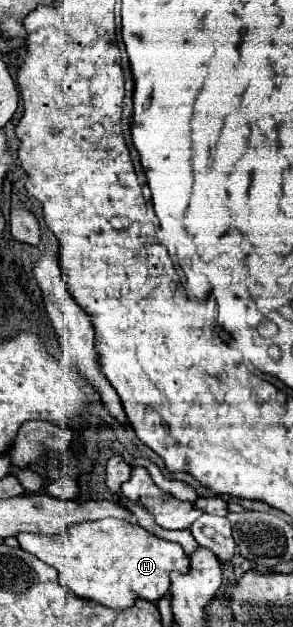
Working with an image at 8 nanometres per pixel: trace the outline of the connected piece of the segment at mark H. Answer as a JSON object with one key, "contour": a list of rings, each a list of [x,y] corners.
{"contour":[[[99,519],[79,523],[59,535],[17,533],[21,549],[59,571],[59,581],[77,597],[93,599],[109,607],[129,607],[137,597],[157,603],[169,591],[169,573],[189,571],[189,557],[173,541],[159,539],[141,525],[123,519]]]}

